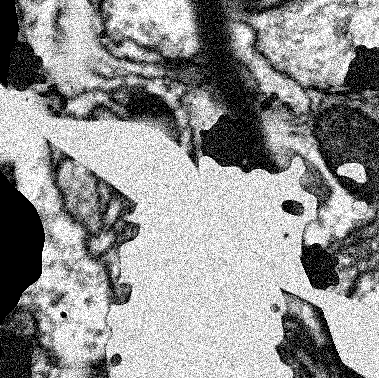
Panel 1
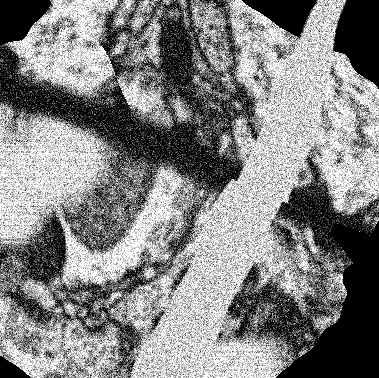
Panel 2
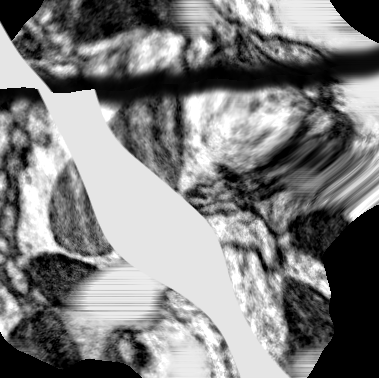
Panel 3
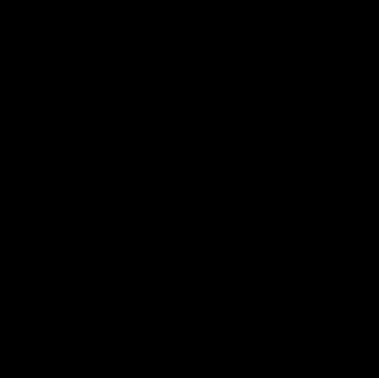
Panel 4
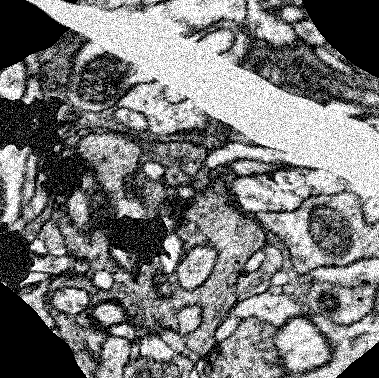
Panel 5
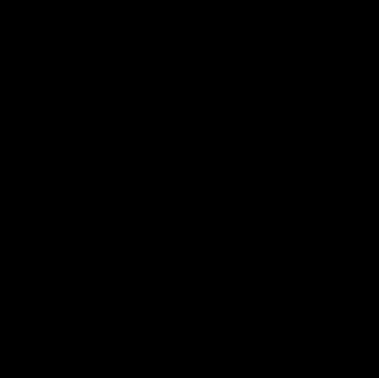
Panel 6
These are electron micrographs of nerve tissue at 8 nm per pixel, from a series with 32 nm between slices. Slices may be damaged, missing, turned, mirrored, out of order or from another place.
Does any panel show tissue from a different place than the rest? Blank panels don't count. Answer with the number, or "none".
5

